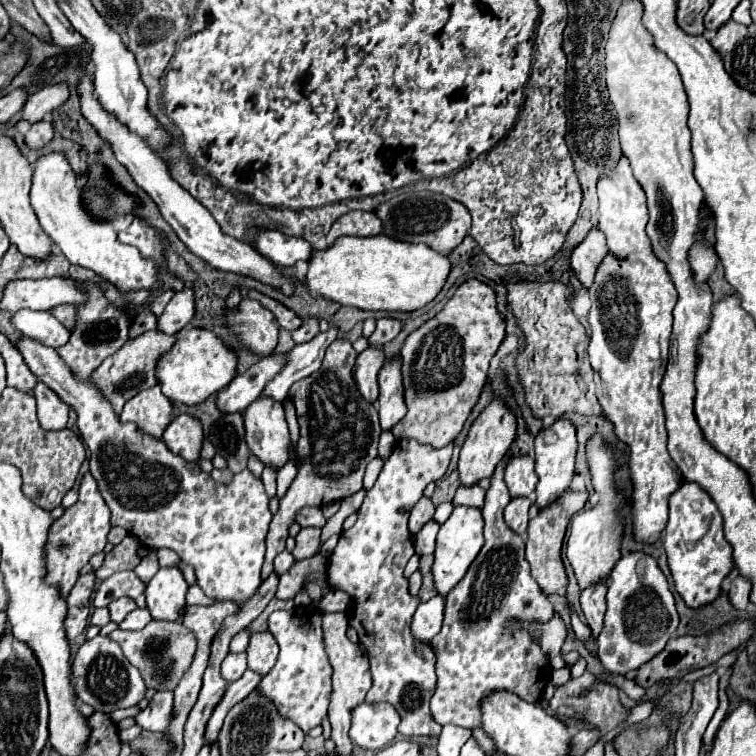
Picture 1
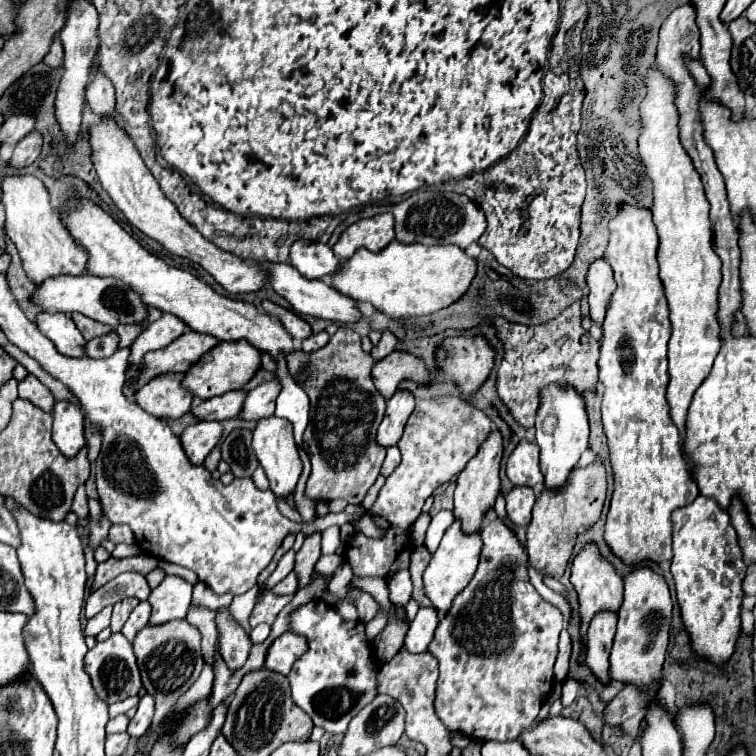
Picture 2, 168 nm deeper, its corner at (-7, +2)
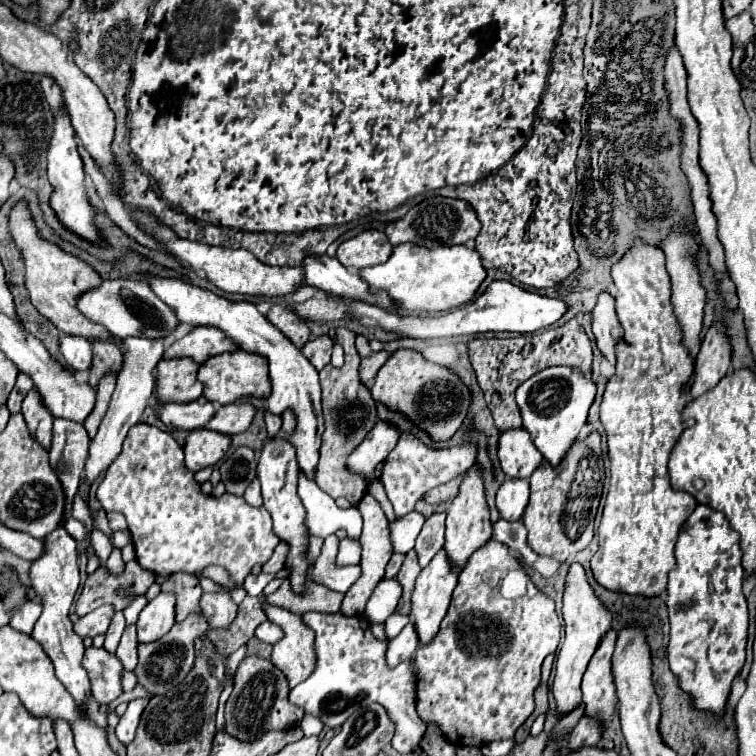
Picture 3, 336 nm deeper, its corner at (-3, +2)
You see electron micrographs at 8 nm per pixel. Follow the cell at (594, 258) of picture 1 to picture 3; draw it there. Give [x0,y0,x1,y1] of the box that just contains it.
[591,292,621,364]

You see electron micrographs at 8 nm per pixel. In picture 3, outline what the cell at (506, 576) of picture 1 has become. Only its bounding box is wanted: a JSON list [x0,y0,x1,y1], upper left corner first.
[415,540,561,748]

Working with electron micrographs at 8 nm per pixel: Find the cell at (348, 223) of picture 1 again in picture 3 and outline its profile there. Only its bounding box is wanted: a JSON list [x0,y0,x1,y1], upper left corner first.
[337,230,393,268]

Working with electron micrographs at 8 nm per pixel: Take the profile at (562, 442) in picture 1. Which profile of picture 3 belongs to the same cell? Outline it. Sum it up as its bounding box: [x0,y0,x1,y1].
[515,366,595,468]

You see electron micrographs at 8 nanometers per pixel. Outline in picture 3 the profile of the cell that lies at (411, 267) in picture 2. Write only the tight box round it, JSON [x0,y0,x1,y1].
[359,242,487,316]

